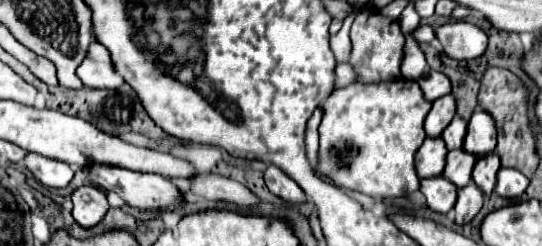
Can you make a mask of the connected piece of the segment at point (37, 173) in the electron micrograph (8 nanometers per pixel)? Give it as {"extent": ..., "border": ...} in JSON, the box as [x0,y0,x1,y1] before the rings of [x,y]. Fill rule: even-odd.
{"extent":[24,154,74,188],"border":[[[26,154],[24,164],[34,178],[48,188],[66,188],[74,178],[72,166],[52,158],[42,158],[40,154]]]}

